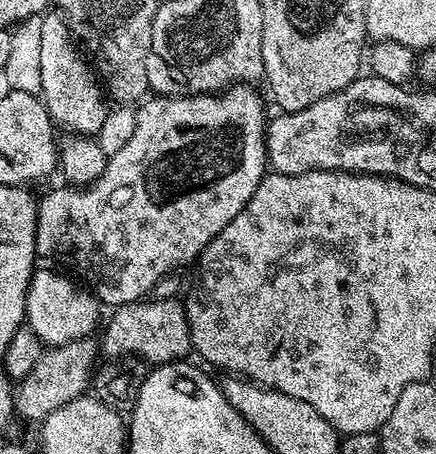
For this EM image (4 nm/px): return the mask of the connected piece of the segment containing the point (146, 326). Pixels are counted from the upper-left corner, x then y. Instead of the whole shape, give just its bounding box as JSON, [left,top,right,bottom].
[102,297,193,366]

